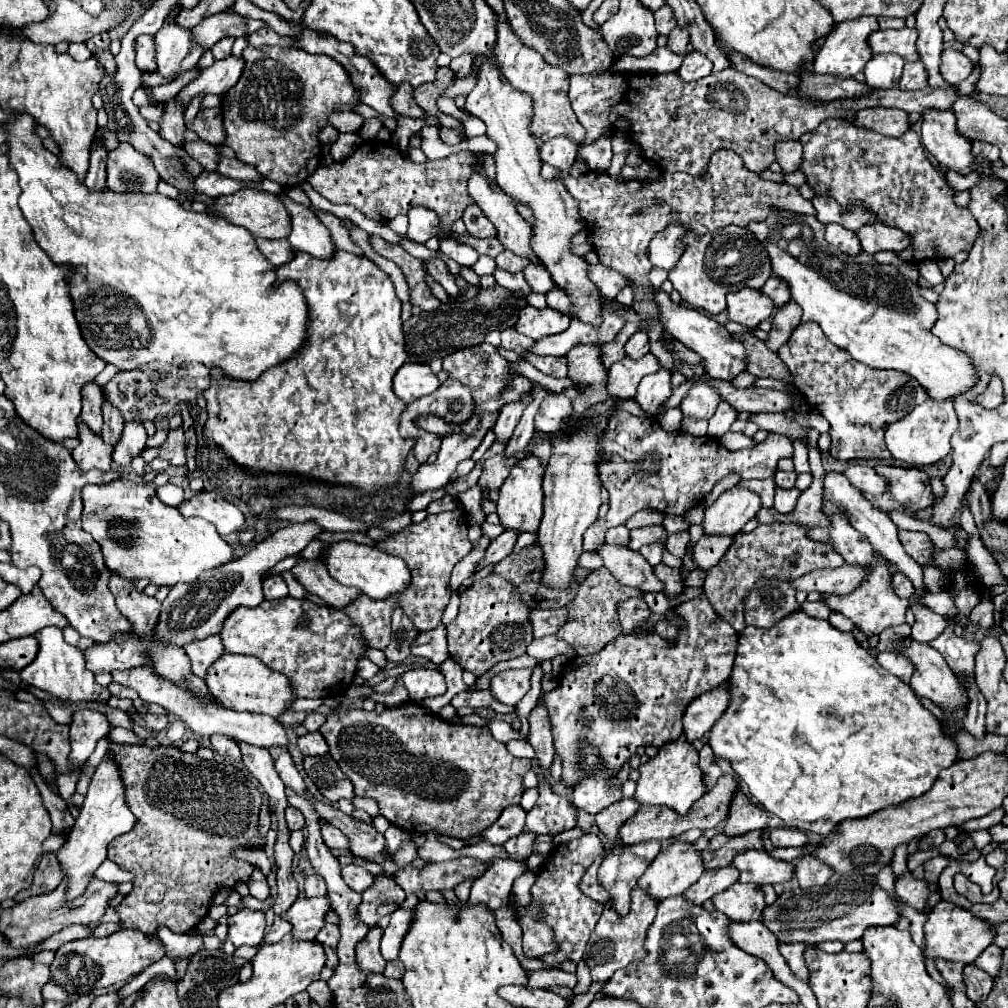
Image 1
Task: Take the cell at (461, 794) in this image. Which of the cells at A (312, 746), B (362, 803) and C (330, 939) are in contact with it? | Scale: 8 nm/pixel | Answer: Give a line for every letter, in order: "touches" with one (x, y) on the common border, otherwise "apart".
A: touches (325, 739)
B: touches (371, 798)
C: apart

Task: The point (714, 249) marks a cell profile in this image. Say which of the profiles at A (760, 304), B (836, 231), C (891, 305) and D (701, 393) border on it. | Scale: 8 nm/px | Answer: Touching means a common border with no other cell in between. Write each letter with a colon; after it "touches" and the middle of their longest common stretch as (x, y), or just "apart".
A: touches (738, 290)
B: apart
C: touches (764, 246)
D: apart

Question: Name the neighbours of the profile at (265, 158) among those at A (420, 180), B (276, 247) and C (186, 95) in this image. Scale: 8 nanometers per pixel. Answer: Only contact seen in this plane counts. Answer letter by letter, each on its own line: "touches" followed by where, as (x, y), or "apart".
A: touches (314, 171)
B: apart
C: touches (240, 75)

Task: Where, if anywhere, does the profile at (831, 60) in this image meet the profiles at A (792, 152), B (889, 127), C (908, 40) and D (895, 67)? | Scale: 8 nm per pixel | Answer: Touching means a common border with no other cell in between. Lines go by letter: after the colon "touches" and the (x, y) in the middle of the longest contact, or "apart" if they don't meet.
A: apart
B: apart
C: touches (868, 41)
D: touches (866, 62)

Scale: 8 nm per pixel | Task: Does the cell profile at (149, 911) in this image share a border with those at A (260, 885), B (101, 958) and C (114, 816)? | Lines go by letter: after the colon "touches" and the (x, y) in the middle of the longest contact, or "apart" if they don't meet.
A: touches (250, 875)
B: touches (137, 930)
C: touches (125, 799)

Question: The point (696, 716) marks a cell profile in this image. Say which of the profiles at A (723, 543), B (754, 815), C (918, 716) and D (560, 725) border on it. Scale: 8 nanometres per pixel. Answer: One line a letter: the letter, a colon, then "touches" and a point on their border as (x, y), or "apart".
A: apart
B: apart
C: touches (724, 707)
D: touches (694, 699)

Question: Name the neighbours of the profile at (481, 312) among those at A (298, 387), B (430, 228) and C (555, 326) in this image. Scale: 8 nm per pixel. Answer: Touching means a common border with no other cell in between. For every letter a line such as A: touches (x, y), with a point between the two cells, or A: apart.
A: touches (404, 342)
B: apart
C: touches (518, 315)

